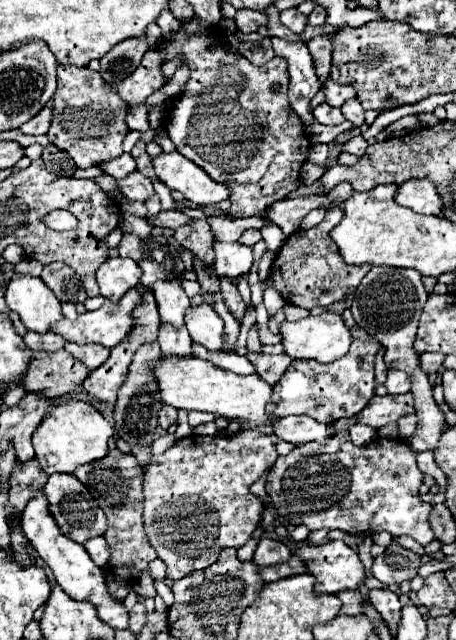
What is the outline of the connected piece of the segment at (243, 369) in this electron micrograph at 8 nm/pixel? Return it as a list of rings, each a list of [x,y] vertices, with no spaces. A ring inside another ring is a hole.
[[[193,345],[193,355],[195,357],[201,357],[209,363],[213,363],[215,367],[219,369],[225,369],[225,371],[233,371],[237,375],[253,375],[255,373],[255,365],[251,365],[251,361],[243,355],[237,355],[237,353],[215,353],[215,351],[207,351],[203,349],[201,345]]]

